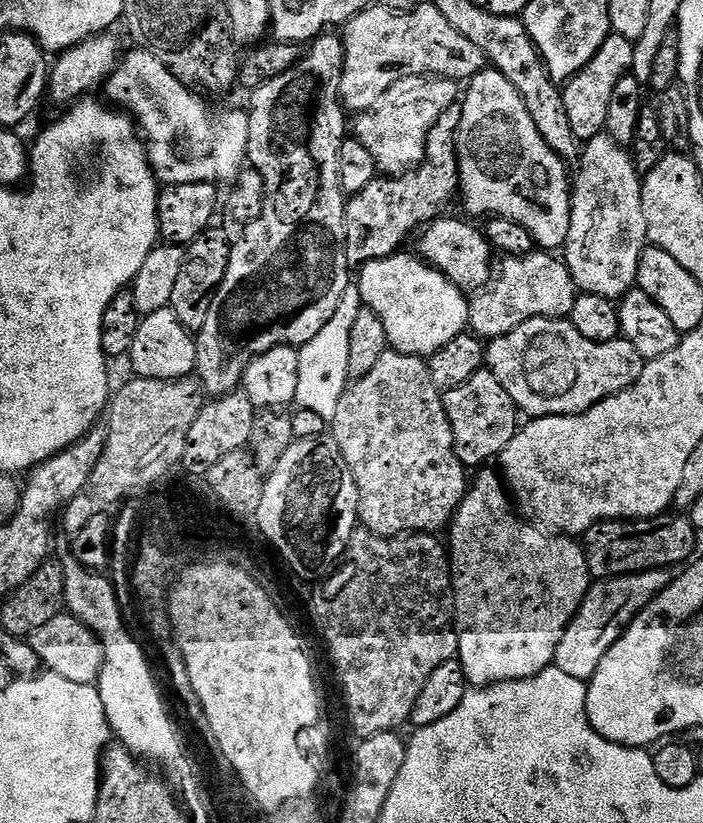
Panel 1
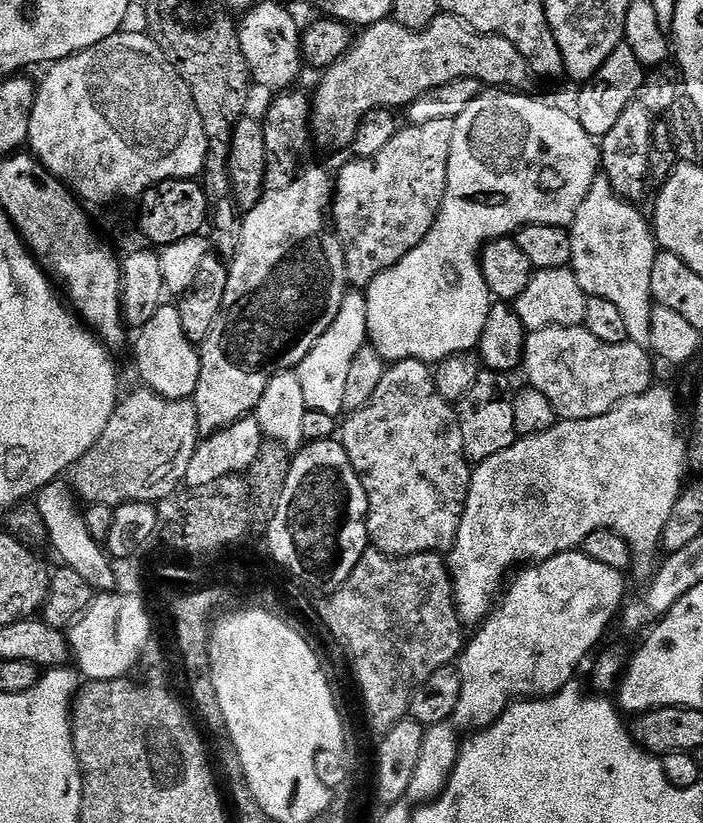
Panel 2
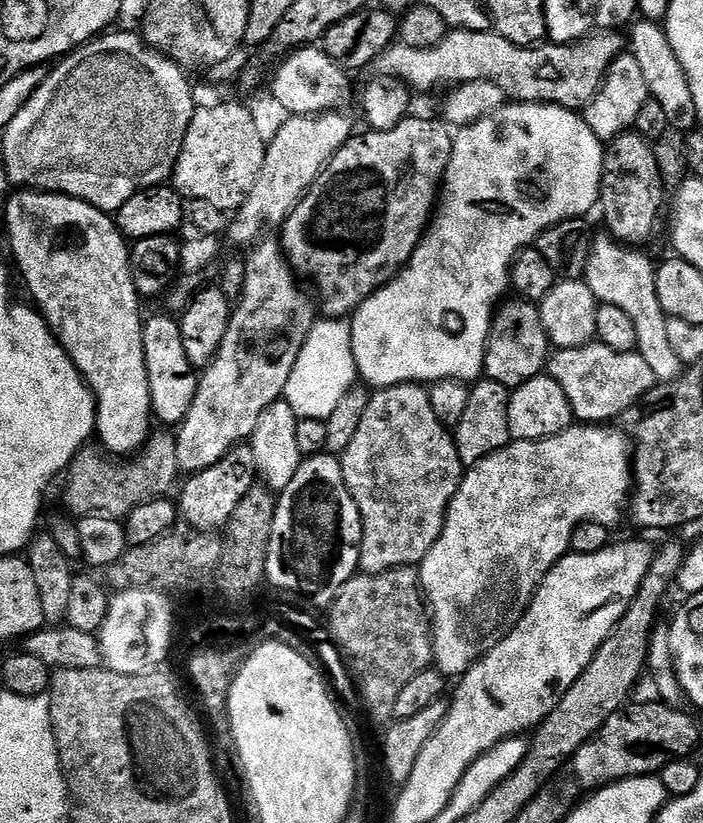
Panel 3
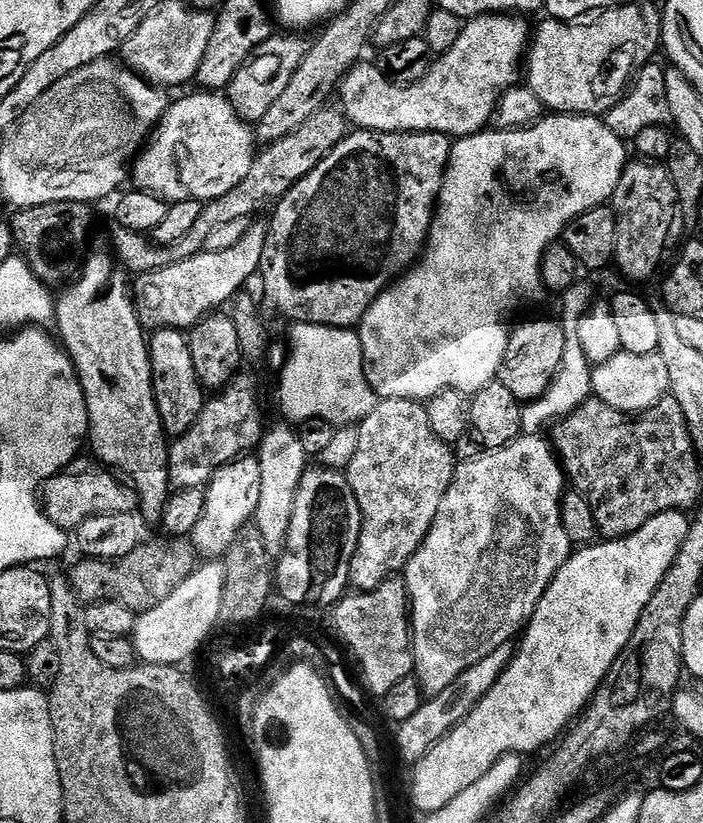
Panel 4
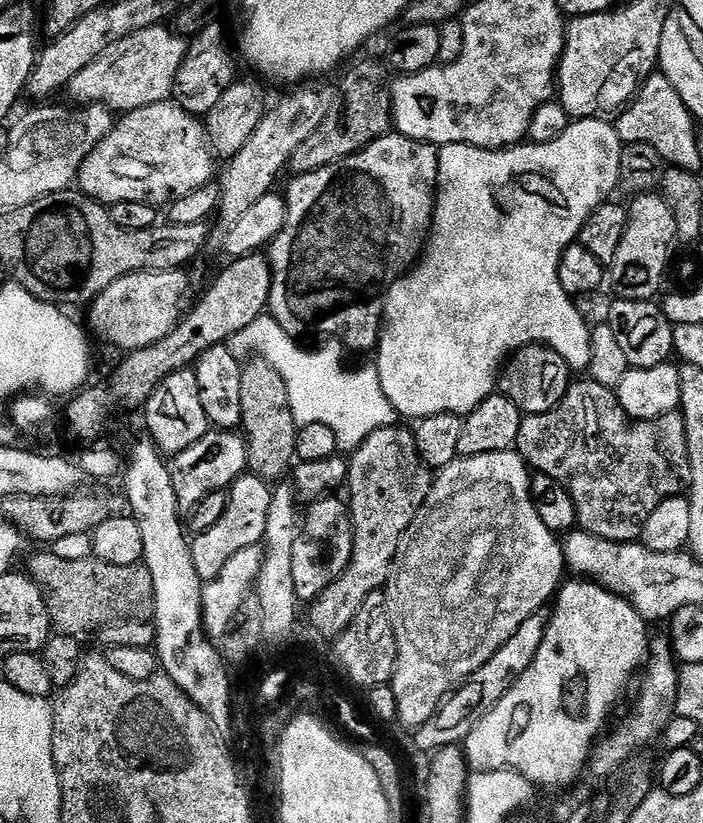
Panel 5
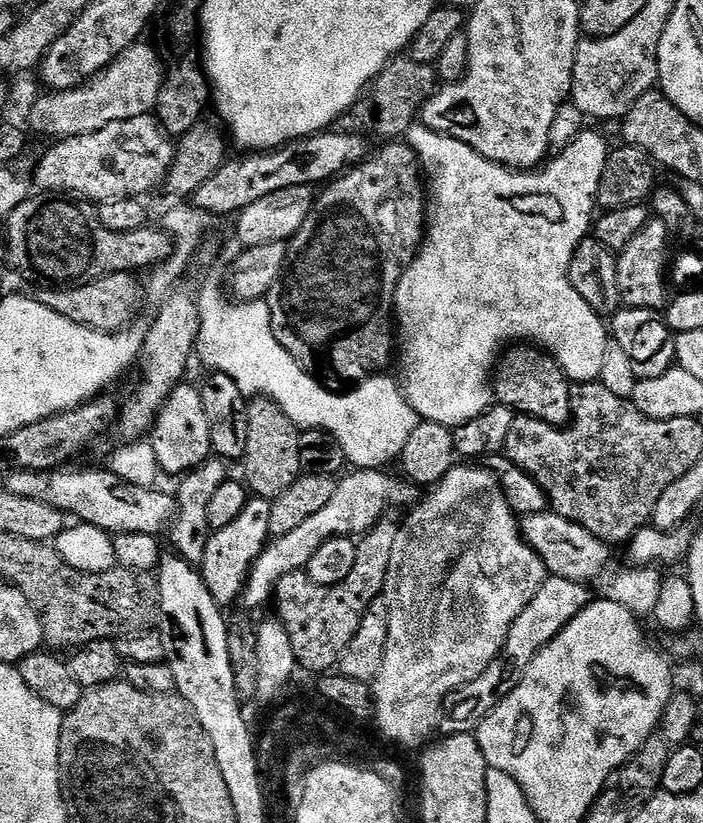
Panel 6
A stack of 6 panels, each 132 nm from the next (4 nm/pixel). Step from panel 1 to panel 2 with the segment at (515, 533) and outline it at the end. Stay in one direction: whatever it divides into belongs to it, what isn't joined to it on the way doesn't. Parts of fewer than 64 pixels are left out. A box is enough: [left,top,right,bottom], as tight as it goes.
[407,550,626,806]

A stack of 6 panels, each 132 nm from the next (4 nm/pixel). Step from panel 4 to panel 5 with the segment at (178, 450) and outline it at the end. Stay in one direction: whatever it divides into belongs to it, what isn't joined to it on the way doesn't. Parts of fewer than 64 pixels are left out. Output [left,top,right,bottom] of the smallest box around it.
[170,430,248,510]

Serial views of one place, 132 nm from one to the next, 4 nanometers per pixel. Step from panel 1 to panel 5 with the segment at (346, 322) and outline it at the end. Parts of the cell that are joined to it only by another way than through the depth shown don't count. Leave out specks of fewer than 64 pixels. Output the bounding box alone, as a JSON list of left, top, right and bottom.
[230,315,398,450]

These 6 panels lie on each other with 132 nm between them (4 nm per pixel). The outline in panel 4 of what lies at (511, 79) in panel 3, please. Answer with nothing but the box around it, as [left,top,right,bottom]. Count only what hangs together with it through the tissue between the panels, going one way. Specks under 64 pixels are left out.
[526,2,658,117]

